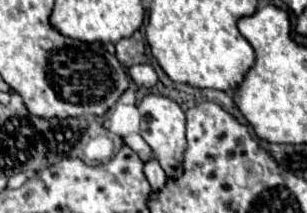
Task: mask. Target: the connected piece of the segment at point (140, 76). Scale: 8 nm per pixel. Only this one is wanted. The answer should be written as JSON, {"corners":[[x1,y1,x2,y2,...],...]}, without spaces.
{"corners":[[136,64,136,66,132,66,128,70,128,74,138,86,150,88,150,86,156,84,156,72,154,72,154,68,150,64]]}

